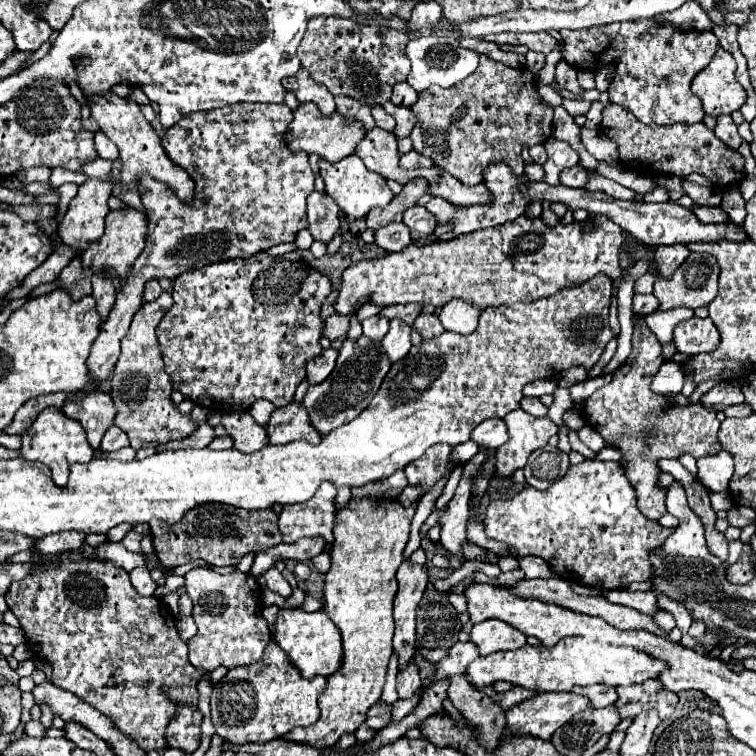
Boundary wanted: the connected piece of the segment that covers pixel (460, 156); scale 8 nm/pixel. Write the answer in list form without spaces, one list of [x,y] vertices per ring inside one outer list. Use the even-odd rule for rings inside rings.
[[[480,55],[478,69],[462,83],[418,93],[412,111],[418,117],[410,133],[414,149],[464,185],[478,185],[490,161],[506,161],[522,175],[522,147],[532,147],[552,137],[554,109],[540,101],[534,75],[526,69],[506,67],[486,55]]]

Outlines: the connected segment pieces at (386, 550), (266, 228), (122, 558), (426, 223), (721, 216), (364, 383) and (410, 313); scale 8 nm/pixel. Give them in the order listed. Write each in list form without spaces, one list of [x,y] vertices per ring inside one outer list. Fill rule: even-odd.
[[[390,489],[382,495],[366,495],[362,499],[352,497],[340,511],[336,511],[336,523],[334,523],[334,549],[332,549],[332,567],[326,573],[326,587],[324,587],[324,601],[326,601],[326,615],[334,621],[334,625],[342,633],[344,643],[344,663],[342,669],[332,673],[328,677],[324,693],[320,693],[320,719],[310,725],[308,729],[292,729],[292,733],[286,733],[282,739],[304,743],[304,745],[316,745],[316,749],[334,747],[336,741],[344,733],[354,733],[364,721],[366,711],[378,703],[386,667],[392,655],[392,635],[394,635],[394,617],[392,617],[392,603],[396,595],[396,571],[404,559],[404,547],[410,535],[410,523],[416,511],[416,505],[402,507],[396,505],[396,501],[388,501],[388,497],[396,497],[396,493],[402,493],[402,489]]]
[[[236,103],[224,109],[214,109],[208,113],[190,113],[182,117],[172,129],[166,131],[162,137],[162,147],[168,157],[194,181],[194,197],[190,203],[184,203],[176,197],[176,193],[156,181],[154,177],[140,177],[138,193],[148,217],[148,237],[146,247],[140,257],[132,263],[128,277],[120,281],[120,291],[116,303],[106,317],[100,335],[96,337],[90,357],[88,369],[90,375],[96,379],[94,385],[88,385],[84,391],[92,391],[102,381],[108,379],[110,371],[114,369],[118,355],[120,355],[120,339],[128,333],[130,321],[134,313],[144,303],[144,287],[150,279],[170,279],[174,281],[184,271],[194,271],[210,263],[220,263],[228,259],[246,259],[260,251],[266,251],[274,245],[292,243],[296,233],[308,227],[306,221],[306,197],[314,191],[314,173],[308,163],[308,153],[292,153],[288,145],[284,145],[284,137],[288,125],[292,123],[292,111],[288,105],[262,105],[262,103]]]
[[[104,543],[104,545],[100,545],[98,549],[86,545],[86,547],[82,547],[82,551],[84,551],[86,555],[96,553],[96,555],[100,555],[102,559],[112,561],[114,565],[126,569],[128,573],[130,573],[132,569],[136,569],[136,567],[140,567],[140,565],[146,563],[142,553],[130,553],[130,551],[126,551],[126,547],[124,547],[122,543]]]
[[[412,207],[404,213],[402,223],[410,229],[412,239],[422,239],[428,237],[430,233],[434,233],[436,227],[436,219],[432,213],[428,213],[424,207]]]
[[[692,207],[692,211],[696,213],[696,217],[700,217],[700,221],[704,223],[724,223],[724,219],[728,217],[720,207]]]
[[[358,337],[356,341],[352,339],[346,339],[342,349],[340,349],[340,355],[336,359],[336,367],[334,371],[330,373],[330,377],[320,383],[320,385],[312,385],[308,387],[306,395],[304,395],[304,407],[308,409],[308,415],[310,415],[310,421],[312,425],[328,435],[330,431],[334,431],[336,427],[352,421],[354,417],[358,417],[372,401],[372,397],[376,395],[376,391],[380,389],[388,369],[390,369],[390,361],[388,357],[384,357],[384,349],[380,349],[380,341],[374,343],[374,341],[368,341],[368,337]]]
[[[394,305],[394,307],[382,309],[380,315],[384,315],[386,319],[400,317],[400,319],[404,319],[408,325],[412,325],[414,319],[422,313],[422,307],[424,307],[424,305]]]

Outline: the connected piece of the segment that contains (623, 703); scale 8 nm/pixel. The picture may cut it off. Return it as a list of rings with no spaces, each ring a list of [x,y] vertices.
[[[658,679],[644,681],[640,685],[630,685],[630,687],[618,687],[618,711],[620,717],[636,717],[646,711],[658,711],[660,719],[666,721],[676,705],[678,705],[678,695],[664,689]]]

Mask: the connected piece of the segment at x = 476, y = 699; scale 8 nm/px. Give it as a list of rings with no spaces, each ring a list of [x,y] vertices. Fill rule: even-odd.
[[[464,675],[448,677],[448,697],[462,717],[476,725],[476,735],[486,749],[494,749],[504,737],[504,709],[486,693],[468,685]]]

